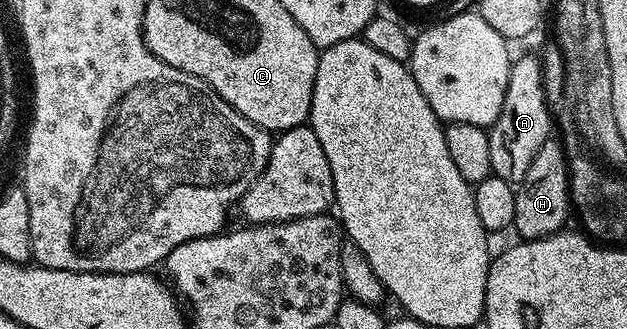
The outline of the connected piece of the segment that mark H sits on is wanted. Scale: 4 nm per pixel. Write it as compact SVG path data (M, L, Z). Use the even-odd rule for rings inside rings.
M550 139L539 147L527 175L516 186L515 219L512 228L517 229L517 237L526 241L538 241L566 228L565 220L571 217L569 199L569 159L565 156L565 146L560 140Z

